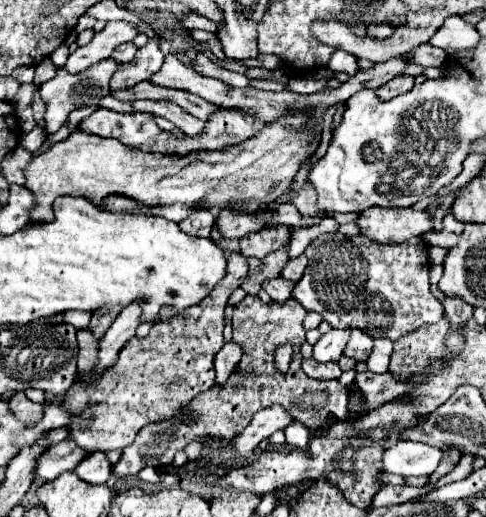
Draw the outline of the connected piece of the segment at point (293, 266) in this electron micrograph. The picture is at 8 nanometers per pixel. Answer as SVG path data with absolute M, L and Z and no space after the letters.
M298 256L298 258L292 258L280 272L282 278L286 280L292 280L292 282L298 282L298 278L302 278L304 274L304 268L306 268L306 256Z

